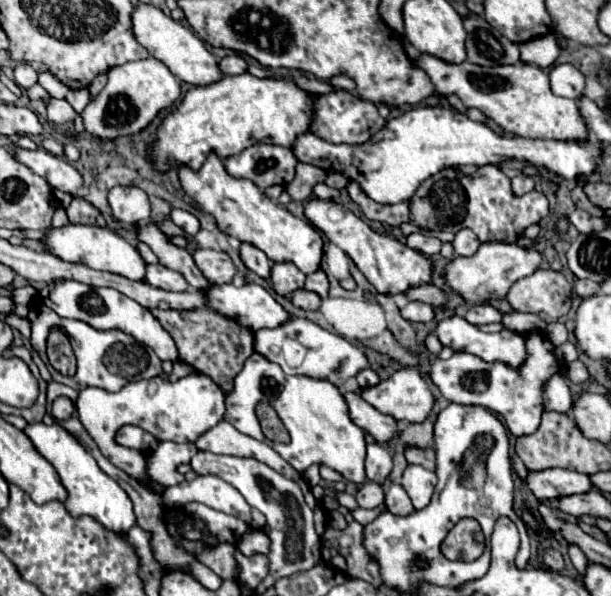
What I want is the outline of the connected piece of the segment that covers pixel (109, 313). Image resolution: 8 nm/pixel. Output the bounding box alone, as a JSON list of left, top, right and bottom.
[44,280,178,362]

